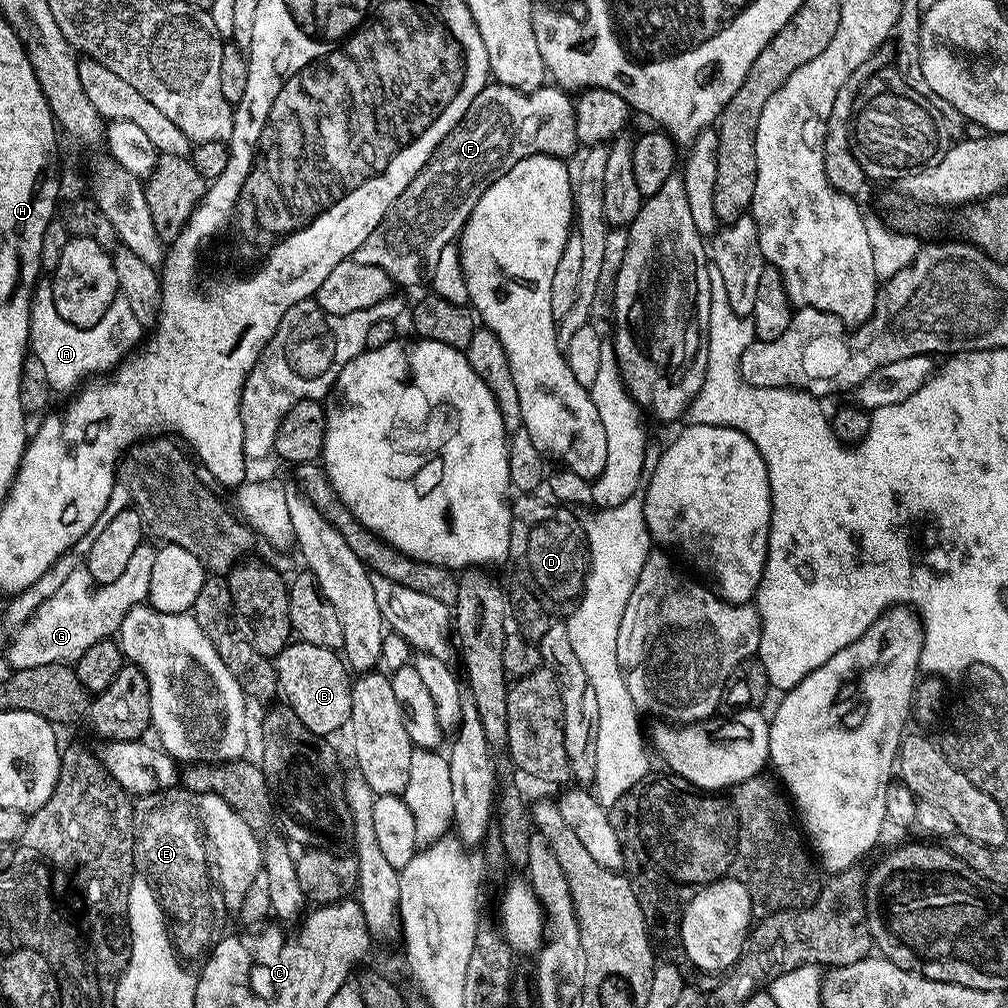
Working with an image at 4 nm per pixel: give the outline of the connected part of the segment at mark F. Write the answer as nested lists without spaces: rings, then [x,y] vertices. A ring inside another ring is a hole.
[[[495,82],[485,83],[484,89],[470,102],[470,110],[462,114],[458,126],[442,138],[442,142],[434,150],[432,157],[426,162],[420,173],[398,194],[394,206],[378,222],[374,234],[358,246],[354,259],[358,263],[366,266],[380,267],[386,272],[390,279],[397,285],[400,284],[420,284],[429,279],[434,270],[434,265],[438,262],[438,254],[446,250],[446,246],[453,243],[464,230],[464,223],[470,218],[474,206],[478,206],[478,196],[486,194],[498,178],[512,163],[519,159],[522,150],[519,146],[524,138],[521,126],[526,120],[532,119],[536,115],[536,122],[528,126],[528,148],[529,156],[559,156],[569,158],[576,152],[576,146],[581,143],[576,133],[576,108],[573,97],[565,89],[559,86],[545,86],[539,88],[531,94],[519,92],[505,84]]]

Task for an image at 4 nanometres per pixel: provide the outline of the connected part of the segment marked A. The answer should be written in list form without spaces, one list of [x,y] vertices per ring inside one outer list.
[[[46,276],[39,277],[32,291],[29,320],[30,352],[38,358],[42,370],[45,371],[49,389],[70,390],[84,376],[106,372],[116,364],[121,365],[132,354],[130,352],[134,346],[141,343],[144,327],[135,317],[128,298],[121,292],[117,293],[111,306],[94,327],[82,329],[61,318],[53,304],[52,294],[51,279]]]

